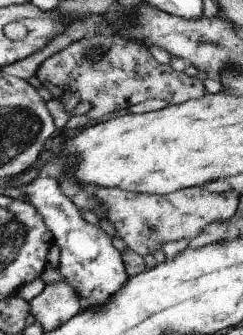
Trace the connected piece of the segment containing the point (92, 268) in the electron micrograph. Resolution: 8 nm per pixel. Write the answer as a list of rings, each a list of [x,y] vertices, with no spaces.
[[[36,175],[29,184],[22,186],[22,191],[27,196],[27,202],[37,210],[43,218],[45,226],[52,234],[52,242],[58,248],[58,263],[51,271],[43,271],[39,278],[49,284],[53,280],[63,280],[75,290],[77,298],[87,300],[86,308],[97,308],[109,300],[123,284],[127,282],[127,273],[123,268],[123,260],[119,252],[111,245],[111,239],[99,227],[87,223],[80,216],[79,209],[73,202],[59,191],[58,180],[44,175]]]

